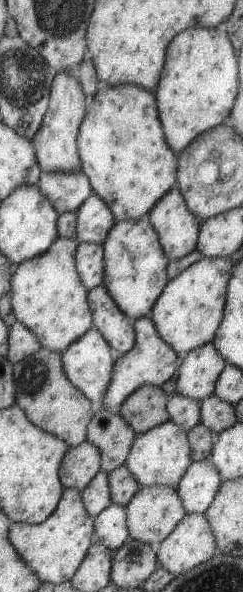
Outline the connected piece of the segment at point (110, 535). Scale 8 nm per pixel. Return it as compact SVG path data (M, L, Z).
M110 503L93 517L94 537L112 552L129 536L125 523L125 507Z

